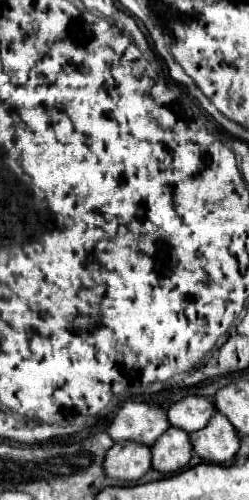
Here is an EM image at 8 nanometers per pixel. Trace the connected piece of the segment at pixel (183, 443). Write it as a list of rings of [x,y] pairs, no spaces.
[[[169,428],[163,436],[159,436],[155,446],[151,446],[153,468],[165,474],[183,470],[193,456],[189,442],[191,440],[187,432],[183,432],[181,428]]]

